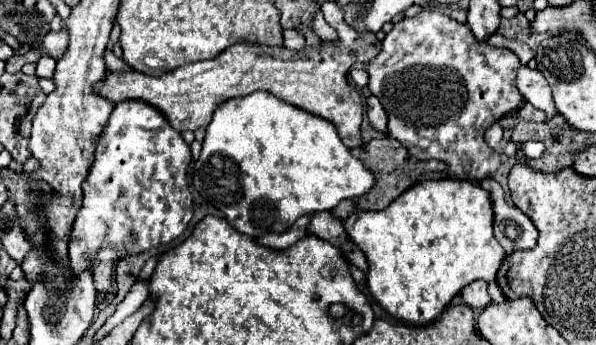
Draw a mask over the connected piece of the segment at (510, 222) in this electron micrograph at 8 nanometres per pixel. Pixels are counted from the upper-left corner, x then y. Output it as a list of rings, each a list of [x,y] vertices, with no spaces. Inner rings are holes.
[[[486,178],[480,182],[484,190],[492,194],[494,200],[494,234],[500,246],[506,250],[506,254],[512,254],[516,250],[530,250],[538,242],[538,230],[534,222],[520,212],[518,208],[512,208],[504,200],[504,190],[500,182],[494,178]]]

